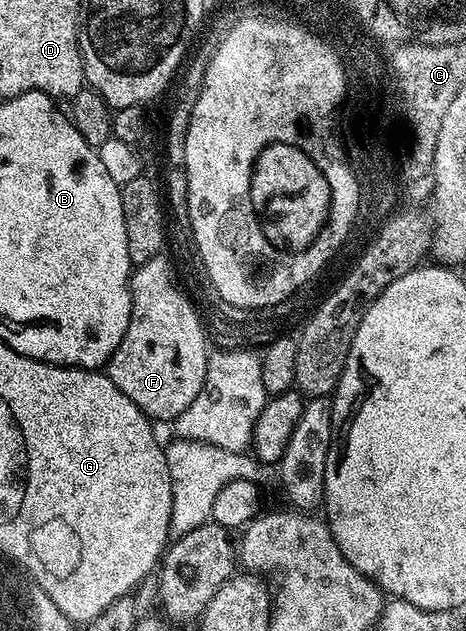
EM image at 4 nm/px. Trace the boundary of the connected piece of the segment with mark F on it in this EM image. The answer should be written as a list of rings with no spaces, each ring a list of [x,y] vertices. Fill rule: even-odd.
[[[162,254],[151,258],[151,262],[136,265],[129,290],[131,318],[127,322],[127,334],[123,334],[123,342],[109,359],[107,375],[146,416],[154,421],[173,422],[179,414],[183,414],[183,410],[187,410],[187,406],[191,406],[191,402],[195,402],[195,394],[203,390],[211,344],[207,339],[205,326],[201,323],[198,309],[181,293],[167,256]]]

